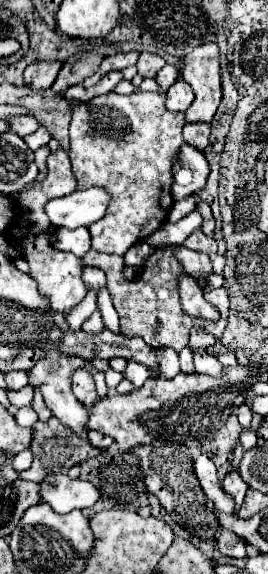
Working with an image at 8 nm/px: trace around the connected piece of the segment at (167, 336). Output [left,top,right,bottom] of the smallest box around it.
[82,247,206,351]

